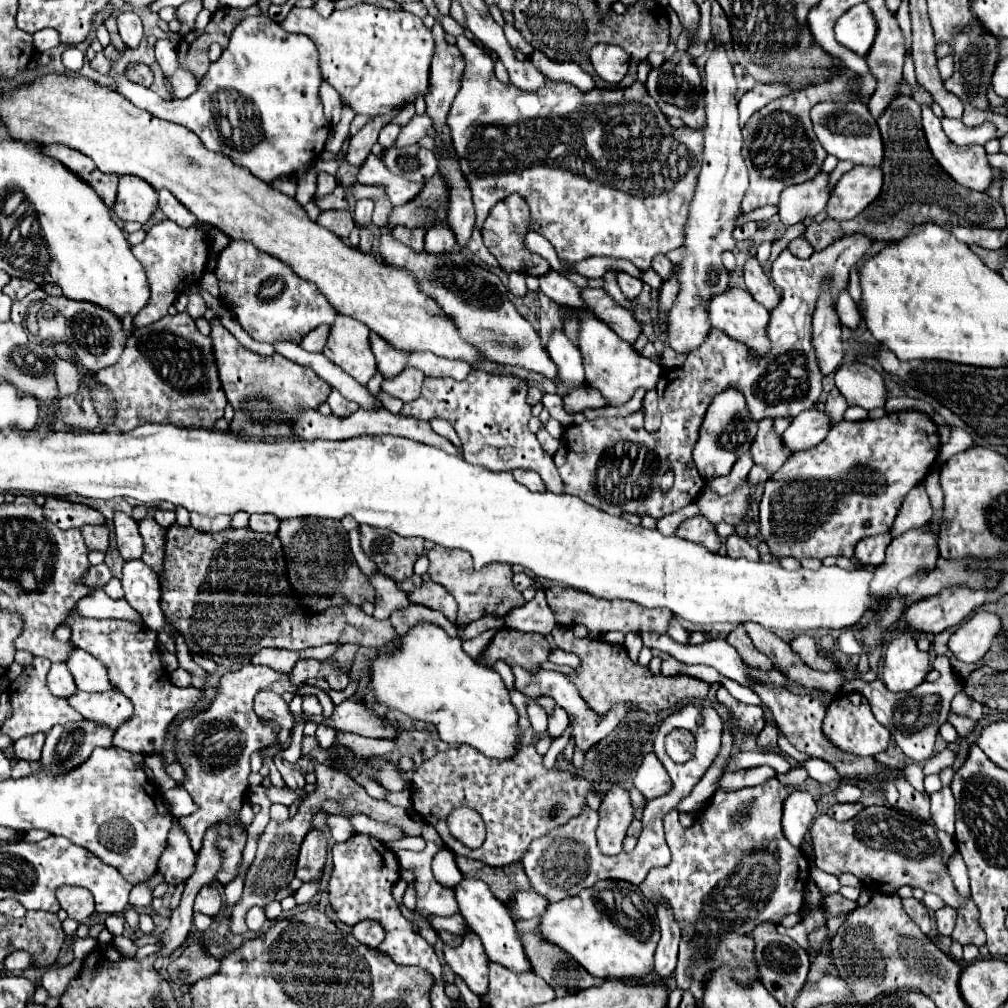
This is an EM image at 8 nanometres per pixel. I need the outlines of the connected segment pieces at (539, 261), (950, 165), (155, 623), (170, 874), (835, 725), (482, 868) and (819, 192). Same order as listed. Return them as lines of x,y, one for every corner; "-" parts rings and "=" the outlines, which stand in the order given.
511,194
511,196
507,196
501,202
497,202
491,208
491,212
489,212
487,220
485,220
485,226
481,230
483,242
489,248
489,252
497,258
497,262
501,264
501,268
505,272
519,270
519,272
525,272
525,274
531,274
531,276
543,276
543,274
547,274
551,270
549,262
545,258
541,258
539,254
531,254
531,252
527,252
523,248
523,236
529,230
527,222
529,222
527,202
519,194
=
921,106
921,118
923,118
923,132
927,138
927,144
931,148
931,154
935,156
935,160
939,162
939,166
961,186
967,186
971,190
979,190
985,192
989,182
991,182
991,166
985,158
985,148
983,146
955,146
947,134
941,128
941,120
931,112
929,106
=
125,560
121,576
125,600
143,616
143,622
155,632
167,632
175,640
167,616
159,608
159,578
143,560
=
179,820
173,822
169,830
169,840
163,856
159,858
157,872
163,874
165,882
169,884
179,884
185,882
193,872
195,872
195,852
189,844
187,832
179,824
=
857,692
839,694
839,698
827,708
823,730
827,730
827,738
833,742
833,746
839,746
841,752
853,754
853,756
875,756
887,748
887,742
891,738
887,728
881,726
871,714
867,698
859,696
=
455,856
455,860
463,874
467,874
469,878
479,878
479,880
487,882
487,886
491,888
495,898
499,898
505,904
507,904
509,896
513,894
513,888
529,886
529,880
527,880
527,874
525,874
521,862
513,862
509,866
487,866
479,860
463,858
463,856
=
819,172
803,184
791,184
781,192
779,216
787,226
803,222
807,214
819,214
829,198
829,174

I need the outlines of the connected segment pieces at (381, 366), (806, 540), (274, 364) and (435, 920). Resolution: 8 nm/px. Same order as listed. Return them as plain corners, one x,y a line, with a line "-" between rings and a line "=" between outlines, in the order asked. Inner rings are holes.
371,334
371,346
373,346
375,360
377,360
377,372
383,378
393,378
395,374
399,374
405,368
409,352
397,352
377,334
=
893,412
879,420
849,422
843,420
833,426
827,438
803,452
795,452
773,476
789,476
787,480
769,478
763,488
759,504
759,532
767,542
773,558
827,558
827,556
853,556
855,542
865,536
889,532
895,522
895,512
903,504
907,492
925,478
931,462
939,450
937,426
931,418
919,412
=
215,318
211,322
211,340
213,340
213,356
219,372
221,386
225,390
225,396
229,404
235,408
235,418
231,422
231,432
235,436
277,436
277,438
289,438
291,436
291,414
303,406
303,408
317,408
321,402
327,400
327,394
331,386
323,382
311,368
301,366
297,362
287,360
281,354
273,356
261,356
247,348
243,348
237,338
=
457,914
455,916
447,916
447,918
441,918
441,916
429,916
429,924
435,928
435,930
447,930
451,934
463,934
467,926
463,926
463,918
459,918

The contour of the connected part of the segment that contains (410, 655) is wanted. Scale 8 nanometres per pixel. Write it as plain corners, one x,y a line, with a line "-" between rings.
419,620
407,634
399,636
391,648
375,652
371,658
371,694
375,702
387,708
399,710
413,720
433,724
441,740
451,746
469,744
495,760
509,758
517,750
517,710
509,700
509,692
501,676
493,668
479,666
473,658
469,658
461,648
461,640
449,638
437,624

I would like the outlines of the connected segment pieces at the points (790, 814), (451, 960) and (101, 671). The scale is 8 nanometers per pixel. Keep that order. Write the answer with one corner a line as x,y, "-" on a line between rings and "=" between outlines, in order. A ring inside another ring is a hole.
795,790
783,800
783,816
781,816
781,828
785,838
799,846
805,832
815,820
815,814
819,814
819,808
815,804
815,798
805,790
=
467,930
461,936
459,946
453,948
453,946
445,944
443,954
445,954
445,962
451,966
451,970
455,974
459,974
475,994
487,992
489,958
481,946
481,940
477,938
477,934
473,930
=
73,648
65,660
75,684
79,690
85,692
103,692
103,690
111,690
113,684
107,678
107,670
103,668
103,664
93,658
91,654
83,652
81,648

